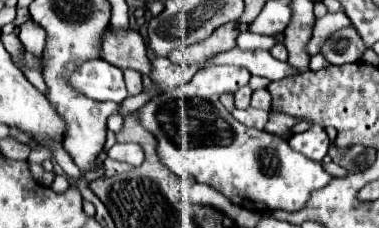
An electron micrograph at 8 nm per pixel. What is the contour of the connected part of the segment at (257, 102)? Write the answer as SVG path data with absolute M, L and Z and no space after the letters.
M255 90L251 98L251 108L269 110L269 106L271 106L271 94L267 90Z

